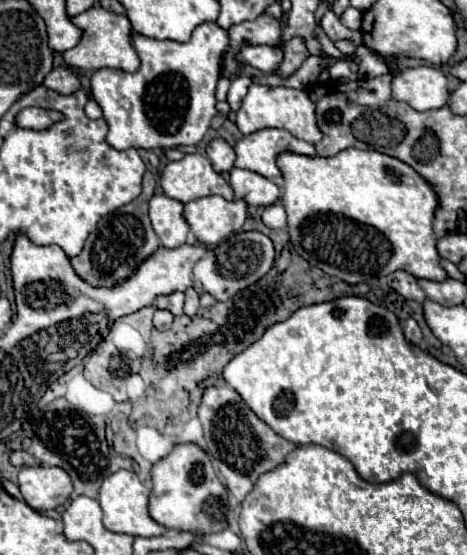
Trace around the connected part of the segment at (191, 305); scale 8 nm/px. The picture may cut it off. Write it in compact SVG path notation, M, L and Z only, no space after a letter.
M189 287L189 289L185 291L185 309L183 309L183 313L185 313L185 315L195 315L197 309L199 309L199 295L197 295L195 289Z

